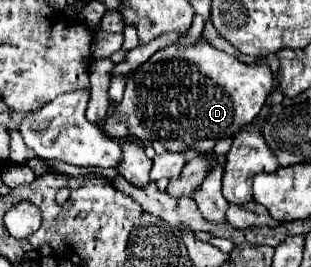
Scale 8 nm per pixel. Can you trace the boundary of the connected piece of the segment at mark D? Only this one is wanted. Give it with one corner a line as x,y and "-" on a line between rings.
203,41
189,47
171,45
157,51
127,81
123,101
115,107
113,115
105,119
103,131
115,139
131,135
137,141
159,141
167,151
207,153
213,151
217,141
229,139
233,133
237,133
237,129
249,125
259,115
273,87
275,81
269,65
245,65
233,55
227,55

